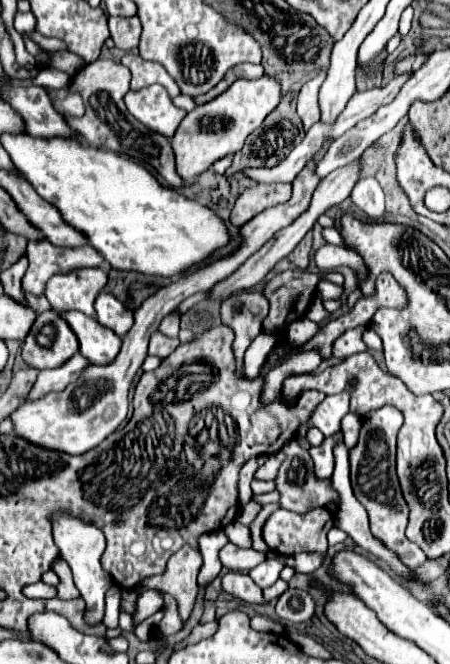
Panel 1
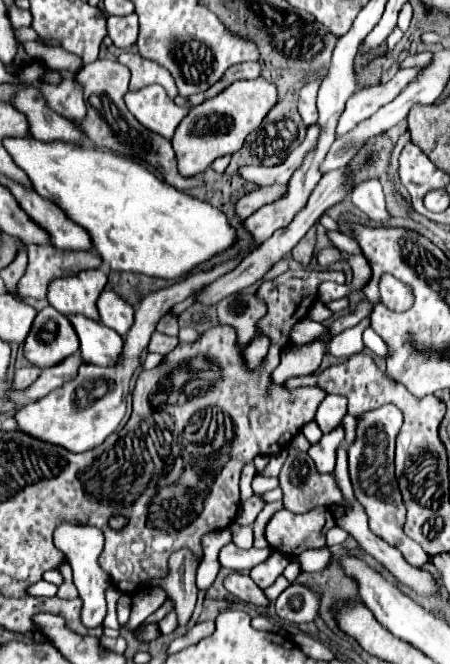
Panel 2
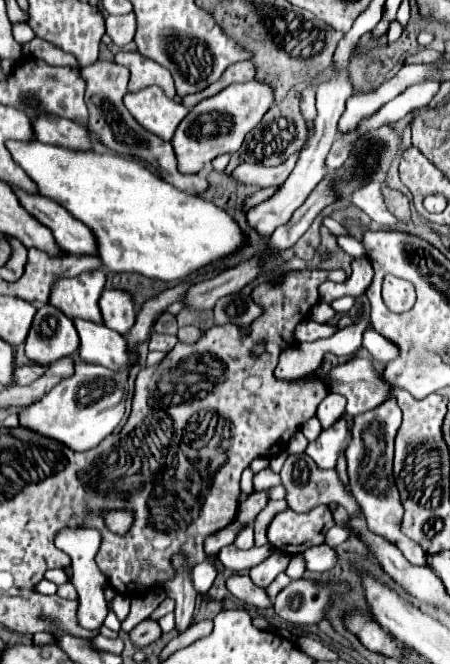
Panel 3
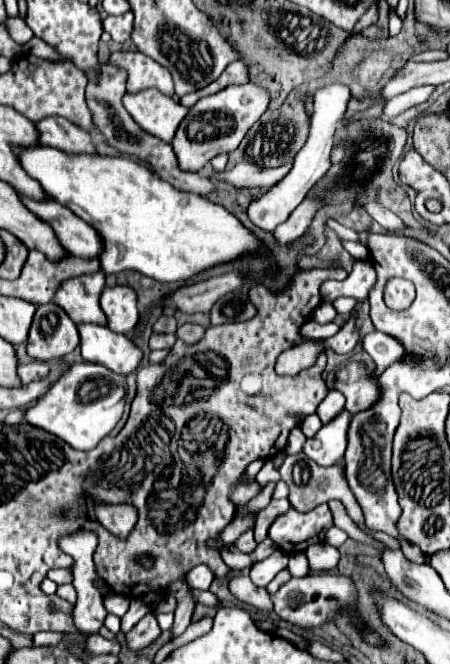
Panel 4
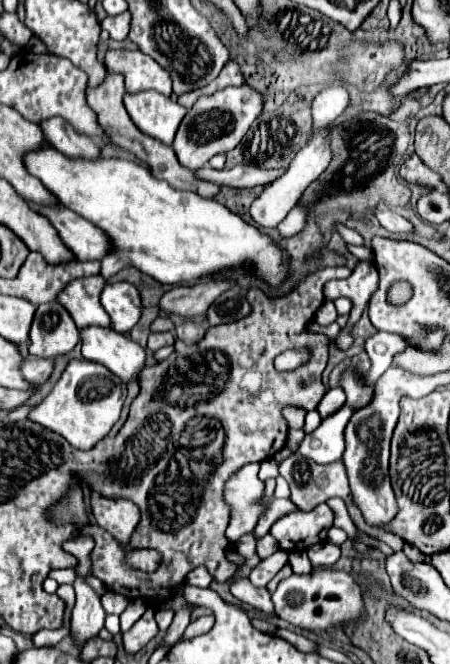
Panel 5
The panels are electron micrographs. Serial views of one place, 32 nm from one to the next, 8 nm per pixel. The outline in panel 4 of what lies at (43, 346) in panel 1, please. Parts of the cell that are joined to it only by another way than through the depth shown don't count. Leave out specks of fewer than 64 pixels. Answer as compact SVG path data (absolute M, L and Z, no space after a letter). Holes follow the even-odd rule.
M52 302L38 306L28 334L26 352L40 362L58 360L70 354L80 342L76 324Z

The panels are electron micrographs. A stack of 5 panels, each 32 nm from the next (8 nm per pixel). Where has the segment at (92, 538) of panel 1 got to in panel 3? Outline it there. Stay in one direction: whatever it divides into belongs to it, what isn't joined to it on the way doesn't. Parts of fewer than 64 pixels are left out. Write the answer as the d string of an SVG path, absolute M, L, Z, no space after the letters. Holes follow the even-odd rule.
M62 528L58 530L56 538L56 548L60 548L62 552L66 552L72 560L70 568L72 568L72 584L78 590L78 600L80 600L80 608L78 608L78 622L82 628L86 630L98 630L108 614L108 604L104 600L104 588L108 586L106 576L98 570L96 566L96 554L100 550L102 544L102 536L96 528Z

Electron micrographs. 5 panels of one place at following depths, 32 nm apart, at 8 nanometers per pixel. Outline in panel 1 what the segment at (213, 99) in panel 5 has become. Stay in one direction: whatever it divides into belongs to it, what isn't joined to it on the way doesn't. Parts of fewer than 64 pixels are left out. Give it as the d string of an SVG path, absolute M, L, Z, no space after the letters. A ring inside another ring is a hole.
M262 76L258 80L236 80L224 94L208 104L198 106L188 112L180 122L176 134L172 136L172 148L176 158L176 172L184 182L196 180L204 170L208 170L216 160L242 150L244 140L264 122L264 118L276 110L282 100L282 86L272 76Z

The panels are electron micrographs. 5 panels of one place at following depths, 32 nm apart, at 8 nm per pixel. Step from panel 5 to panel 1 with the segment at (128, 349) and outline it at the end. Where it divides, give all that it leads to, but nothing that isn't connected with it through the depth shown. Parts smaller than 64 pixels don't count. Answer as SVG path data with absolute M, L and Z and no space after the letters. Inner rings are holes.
M62 312L60 316L76 334L80 342L80 354L86 356L92 364L108 364L116 358L122 342L112 330L106 330L94 318L82 312Z

